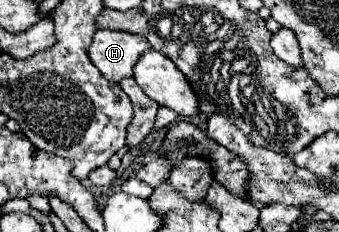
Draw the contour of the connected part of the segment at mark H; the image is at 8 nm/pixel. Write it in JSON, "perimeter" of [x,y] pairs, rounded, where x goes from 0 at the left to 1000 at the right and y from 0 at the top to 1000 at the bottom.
{"perimeter":[[[286,129],[257,233],[322,353],[357,353],[357,336],[392,328],[404,250],[440,207],[440,181],[428,181],[428,164],[410,147],[357,129]]]}

